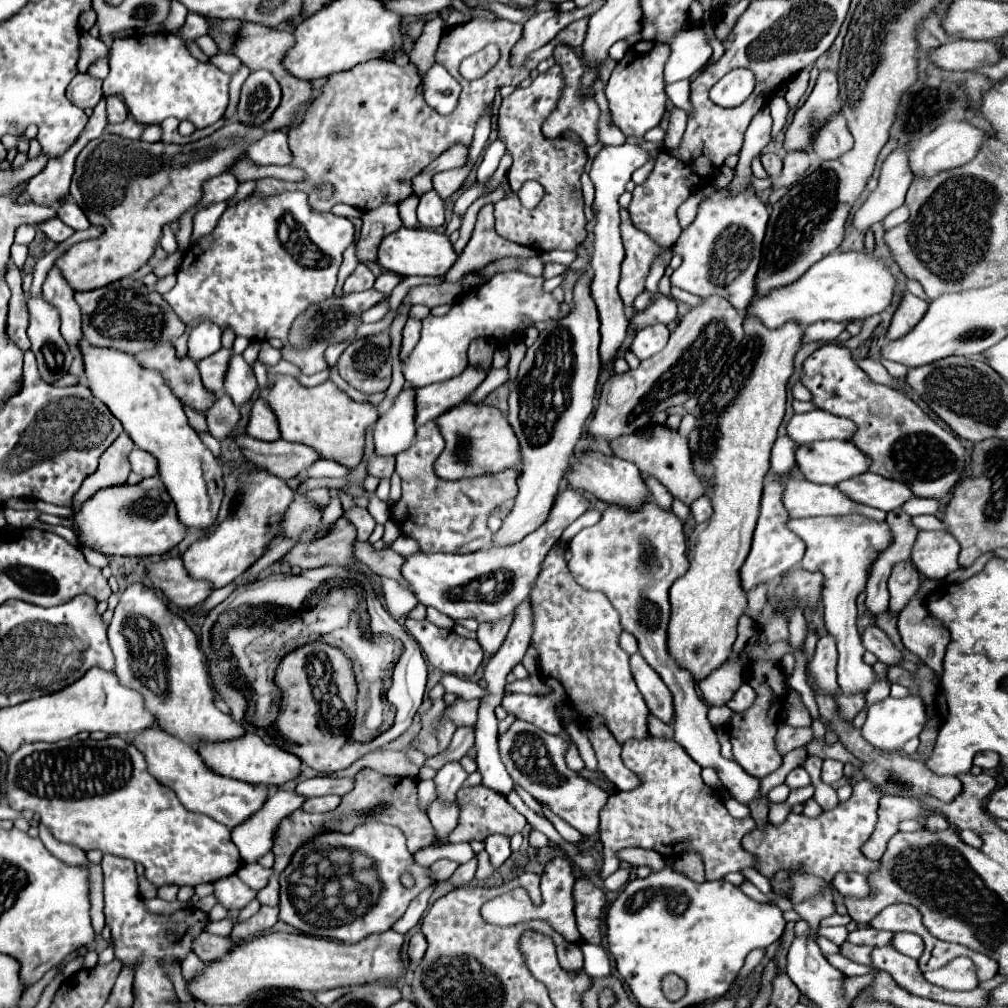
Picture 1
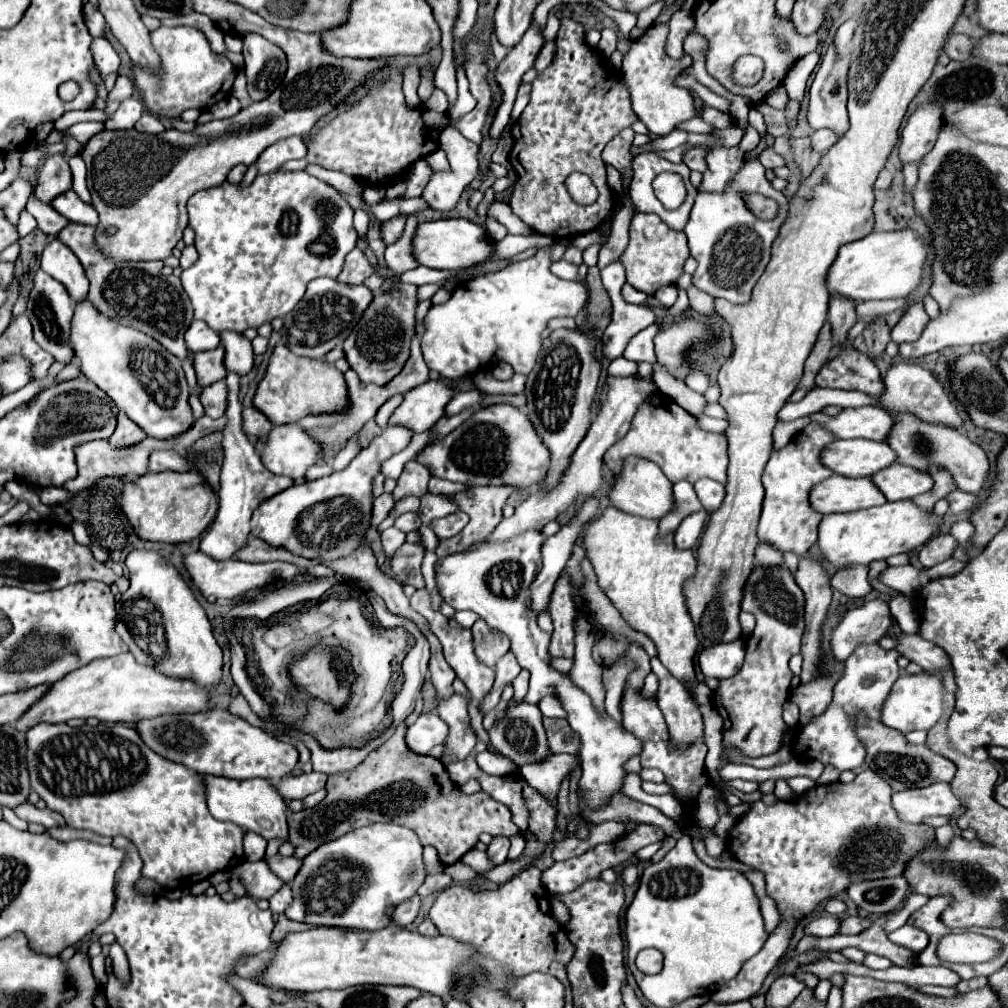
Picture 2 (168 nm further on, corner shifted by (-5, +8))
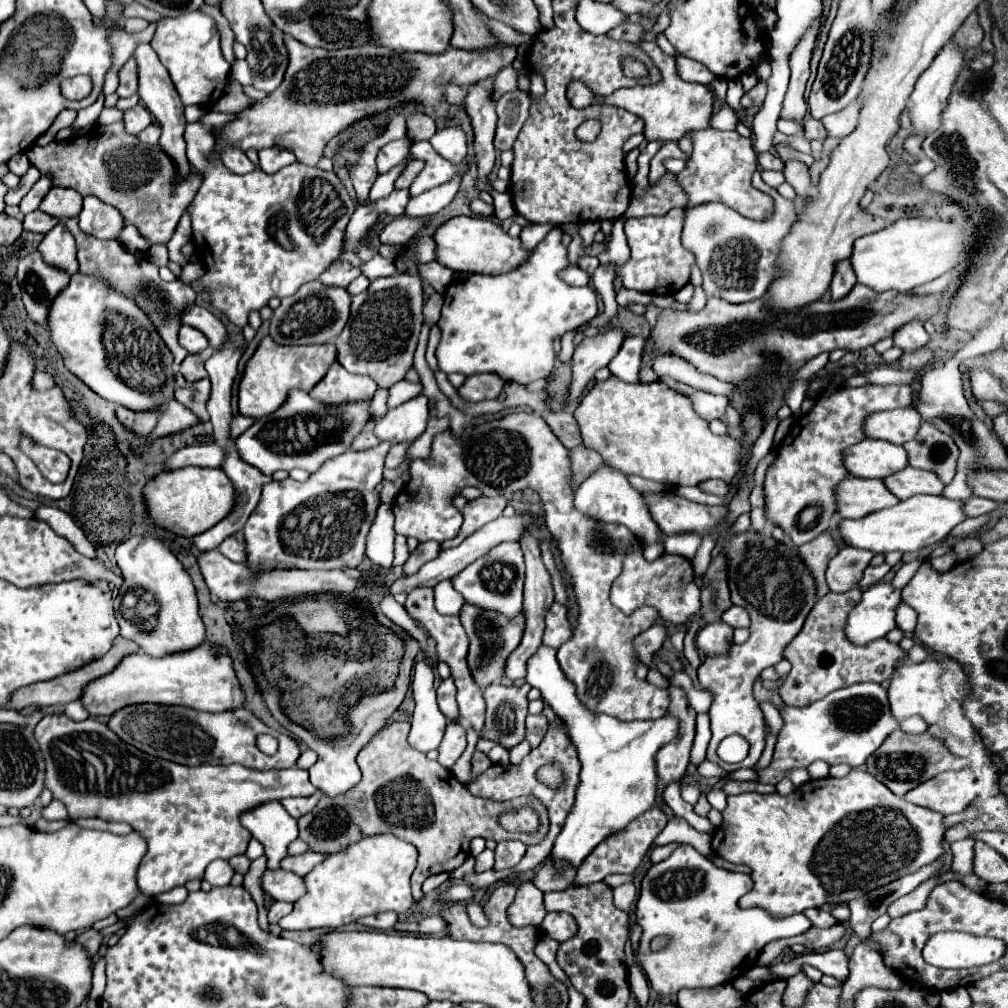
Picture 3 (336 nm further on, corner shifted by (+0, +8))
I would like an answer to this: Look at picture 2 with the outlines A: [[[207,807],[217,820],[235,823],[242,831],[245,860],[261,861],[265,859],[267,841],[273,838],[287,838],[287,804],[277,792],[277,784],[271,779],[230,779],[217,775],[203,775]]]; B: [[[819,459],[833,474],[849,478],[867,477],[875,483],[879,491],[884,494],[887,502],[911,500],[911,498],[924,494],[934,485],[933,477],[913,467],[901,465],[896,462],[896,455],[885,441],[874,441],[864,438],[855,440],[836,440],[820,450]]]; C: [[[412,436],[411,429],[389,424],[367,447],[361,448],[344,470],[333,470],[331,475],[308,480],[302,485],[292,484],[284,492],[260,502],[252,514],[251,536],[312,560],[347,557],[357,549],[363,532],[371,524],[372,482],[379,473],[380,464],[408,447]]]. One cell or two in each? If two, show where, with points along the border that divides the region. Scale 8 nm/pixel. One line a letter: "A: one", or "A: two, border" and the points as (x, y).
A: two, border (242, 833), (251, 830), (258, 832), (267, 840)
B: two, border (895, 462), (881, 469), (868, 477)
C: one

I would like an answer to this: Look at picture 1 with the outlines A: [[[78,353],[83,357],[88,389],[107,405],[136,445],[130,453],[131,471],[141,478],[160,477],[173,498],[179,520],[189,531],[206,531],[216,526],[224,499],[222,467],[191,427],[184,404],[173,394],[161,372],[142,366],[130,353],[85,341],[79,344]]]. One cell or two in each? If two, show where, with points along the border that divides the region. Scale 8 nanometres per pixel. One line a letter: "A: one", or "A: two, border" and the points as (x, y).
A: two, border (136, 448), (147, 450), (156, 459), (158, 475)

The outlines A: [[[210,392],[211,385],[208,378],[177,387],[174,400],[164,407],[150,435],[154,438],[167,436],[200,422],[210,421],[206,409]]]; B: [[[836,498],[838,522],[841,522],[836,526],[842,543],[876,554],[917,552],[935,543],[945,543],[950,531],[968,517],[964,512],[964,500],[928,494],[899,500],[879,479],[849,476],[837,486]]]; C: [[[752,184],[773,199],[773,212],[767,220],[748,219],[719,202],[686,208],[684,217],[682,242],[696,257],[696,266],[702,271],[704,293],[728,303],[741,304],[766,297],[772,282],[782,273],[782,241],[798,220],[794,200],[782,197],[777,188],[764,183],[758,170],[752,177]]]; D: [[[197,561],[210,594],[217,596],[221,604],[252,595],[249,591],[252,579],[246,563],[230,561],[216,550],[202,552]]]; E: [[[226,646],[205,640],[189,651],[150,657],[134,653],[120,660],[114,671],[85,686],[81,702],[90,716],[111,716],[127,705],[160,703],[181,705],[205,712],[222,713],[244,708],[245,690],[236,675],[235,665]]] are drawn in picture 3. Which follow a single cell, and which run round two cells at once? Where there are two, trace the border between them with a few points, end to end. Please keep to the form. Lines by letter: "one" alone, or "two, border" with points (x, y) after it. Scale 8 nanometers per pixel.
A: two, border (174, 400), (176, 399), (186, 406), (200, 421)
B: two, border (900, 502), (880, 508), (860, 518), (842, 517), (839, 519)
C: one
D: one
E: one

